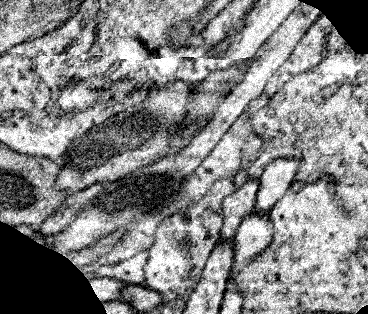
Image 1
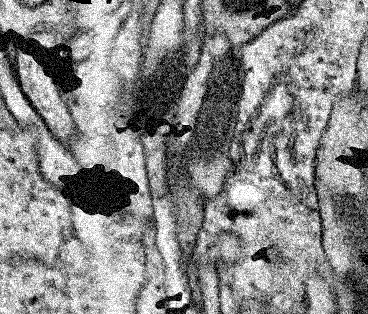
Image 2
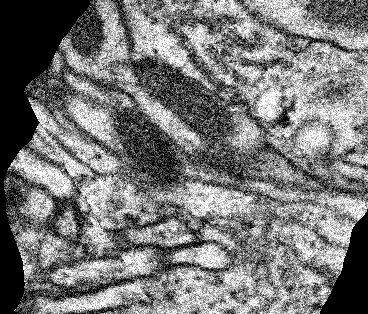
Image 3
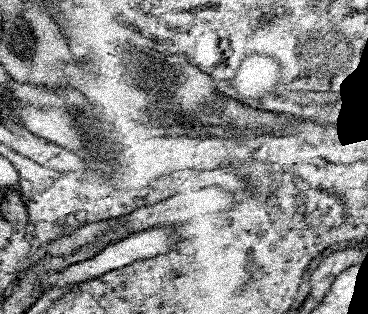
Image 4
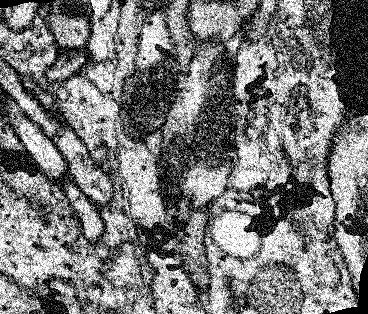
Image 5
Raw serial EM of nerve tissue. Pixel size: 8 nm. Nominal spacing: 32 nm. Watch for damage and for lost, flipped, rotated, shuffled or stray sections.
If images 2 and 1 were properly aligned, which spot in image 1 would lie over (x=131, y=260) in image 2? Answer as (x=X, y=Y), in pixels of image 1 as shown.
(x=287, y=99)

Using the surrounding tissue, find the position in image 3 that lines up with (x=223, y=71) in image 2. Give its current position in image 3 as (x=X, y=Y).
(x=147, y=77)

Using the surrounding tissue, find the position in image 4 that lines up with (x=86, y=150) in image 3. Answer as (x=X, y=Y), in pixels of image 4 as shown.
(x=42, y=152)

